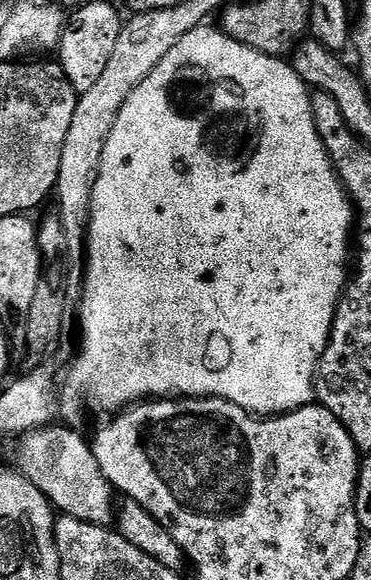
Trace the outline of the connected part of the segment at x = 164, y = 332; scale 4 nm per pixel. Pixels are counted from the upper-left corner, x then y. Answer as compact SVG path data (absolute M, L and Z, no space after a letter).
M202 27L202 28L200 28L200 29L196 29L196 30L195 30L195 31L191 31L191 35L183 35L183 39L179 39L179 43L175 43L175 47L171 47L171 51L167 51L167 55L163 55L163 60L162 60L162 61L160 61L160 62L159 62L159 67L155 67L155 71L151 71L151 75L147 75L147 79L143 79L143 83L139 83L139 87L135 87L135 91L131 91L131 95L130 95L130 96L129 96L129 98L128 98L128 99L127 99L127 103L123 103L123 107L122 107L122 108L121 108L121 110L120 110L120 111L119 111L119 119L115 119L115 127L111 127L111 135L107 135L107 143L106 143L106 144L105 144L105 146L104 146L104 147L103 147L103 159L102 159L102 160L101 160L101 166L100 166L100 167L99 167L99 171L98 171L98 172L97 172L97 182L96 182L96 183L95 183L95 187L94 187L94 188L93 188L93 198L92 198L92 199L91 199L91 215L90 215L90 216L89 216L89 235L88 235L88 238L87 238L87 268L86 268L86 271L85 271L85 286L84 286L84 287L83 287L83 291L82 291L82 292L81 292L81 303L80 303L80 306L79 306L79 312L81 312L81 350L79 350L79 351L78 351L78 353L77 353L77 358L75 358L75 359L74 359L74 361L73 361L73 366L71 366L71 367L70 367L70 369L69 369L69 366L68 366L68 369L67 369L67 376L66 376L66 377L65 377L65 378L64 378L64 381L63 381L63 388L62 388L62 389L61 389L61 390L60 390L60 393L59 393L59 397L60 397L60 400L61 400L61 401L62 401L62 402L63 402L63 409L64 409L64 412L65 412L65 409L66 409L66 411L67 411L67 412L69 412L69 413L77 413L77 412L79 412L79 411L80 411L80 409L81 409L81 408L83 408L83 407L84 407L84 405L85 405L85 404L89 404L89 405L90 405L90 407L91 407L91 408L93 408L93 409L94 409L94 411L95 411L95 412L97 412L97 413L109 413L109 414L105 414L105 415L116 415L116 414L118 414L118 413L120 413L120 412L121 412L121 410L122 410L122 409L127 409L127 408L129 408L129 406L130 406L130 405L135 405L135 404L138 404L138 403L140 403L140 402L142 402L142 401L144 401L144 400L146 400L146 399L176 399L176 398L178 398L178 397L222 397L222 398L223 398L223 399L227 399L227 400L228 400L228 401L230 401L230 402L231 402L231 403L235 403L235 404L236 404L236 405L238 405L238 406L239 406L239 407L243 407L243 408L244 408L244 409L245 409L245 410L247 410L247 411L248 411L248 412L249 412L249 413L252 413L252 414L254 414L254 415L256 415L256 416L259 416L259 417L276 417L276 416L278 416L278 415L280 415L280 414L283 414L283 413L291 413L291 412L293 412L293 410L294 410L294 409L302 409L302 407L303 407L303 406L304 406L304 405L312 405L312 404L314 404L314 401L315 401L315 374L316 374L316 371L317 371L317 363L318 363L318 361L320 361L320 360L321 360L321 356L322 356L322 355L323 355L323 354L325 354L325 348L326 348L326 347L327 347L327 343L328 343L328 342L329 342L329 332L330 332L330 331L332 331L332 330L333 330L333 320L334 320L334 319L335 319L335 311L336 311L336 310L337 310L337 304L338 304L338 303L339 303L339 302L341 302L341 294L342 294L342 293L344 293L344 291L345 291L345 287L346 287L346 284L347 284L347 282L348 282L348 280L349 280L349 278L350 278L350 276L351 276L351 234L352 234L352 233L353 233L353 232L354 232L354 229L355 229L355 206L354 206L354 204L353 204L353 202L352 202L352 201L350 201L350 199L349 199L349 194L348 194L348 193L346 193L346 192L345 192L345 188L343 188L343 186L341 186L341 180L340 180L340 179L338 179L338 178L337 178L337 173L336 173L336 171L334 171L334 170L333 170L333 164L332 164L332 163L331 163L331 159L330 159L330 158L329 158L329 156L328 156L328 155L327 155L327 151L326 151L326 150L325 150L325 148L324 148L324 147L323 147L323 139L319 139L319 131L315 131L315 130L314 130L314 129L313 129L313 128L314 128L314 127L315 127L315 119L314 119L314 118L313 118L313 116L312 116L312 115L311 115L311 90L310 90L310 88L309 88L309 86L308 86L308 85L306 85L306 83L305 83L305 81L304 81L304 80L303 80L303 79L299 79L299 75L298 75L298 74L297 74L297 73L296 73L296 71L294 71L294 69L293 69L293 66L292 66L292 64L290 64L290 62L289 62L289 61L288 61L288 60L285 60L285 59L282 59L282 58L279 58L279 57L272 57L272 56L271 56L271 55L267 55L267 54L266 54L266 53L260 53L260 52L259 52L259 51L255 51L255 50L254 50L254 49L252 49L252 48L251 48L251 46L249 46L249 45L244 45L244 44L243 44L243 43L239 43L239 42L238 42L238 41L236 41L236 40L235 40L235 39L231 39L231 38L230 38L230 37L228 37L228 36L227 36L227 34L225 34L225 32L223 32L223 31L222 31L222 30L221 30L221 29L220 29L220 28L217 28L217 27L214 27L214 29L209 29L209 28L210 28L210 27Z

